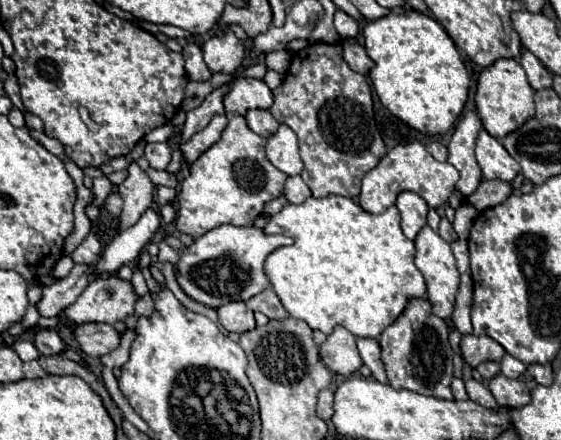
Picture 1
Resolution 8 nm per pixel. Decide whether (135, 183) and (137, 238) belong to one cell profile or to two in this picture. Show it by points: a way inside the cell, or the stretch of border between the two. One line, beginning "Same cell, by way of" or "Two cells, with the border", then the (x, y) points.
Two cells, with the border (111, 237), (136, 225), (139, 219), (141, 219), (141, 215), (147, 209), (155, 207)

